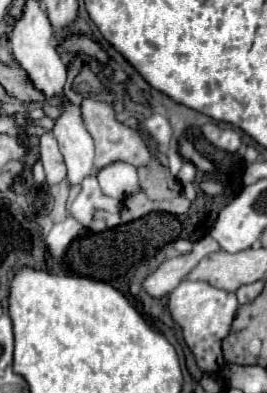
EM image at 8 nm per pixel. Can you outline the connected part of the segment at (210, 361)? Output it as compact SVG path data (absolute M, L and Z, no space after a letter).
M185 279L169 295L169 305L167 307L169 307L175 323L181 325L183 337L185 337L189 349L193 351L193 355L197 359L197 365L205 373L217 373L219 369L223 369L225 359L223 359L221 341L229 335L233 317L239 309L235 293L217 289L217 287L209 285L207 281L189 281L189 279Z

